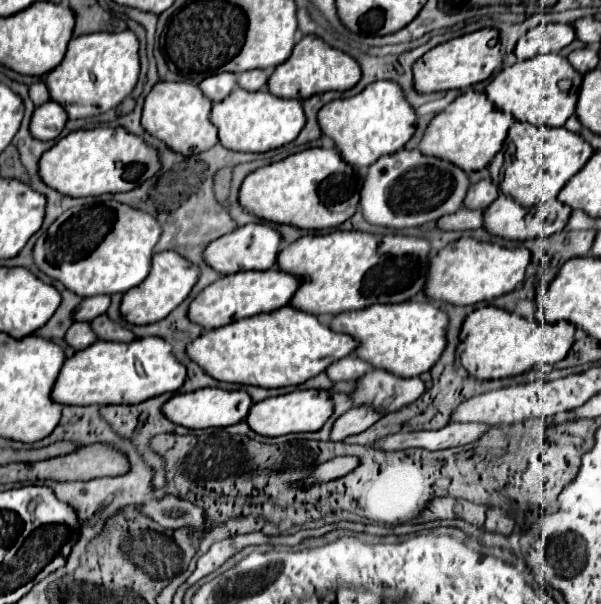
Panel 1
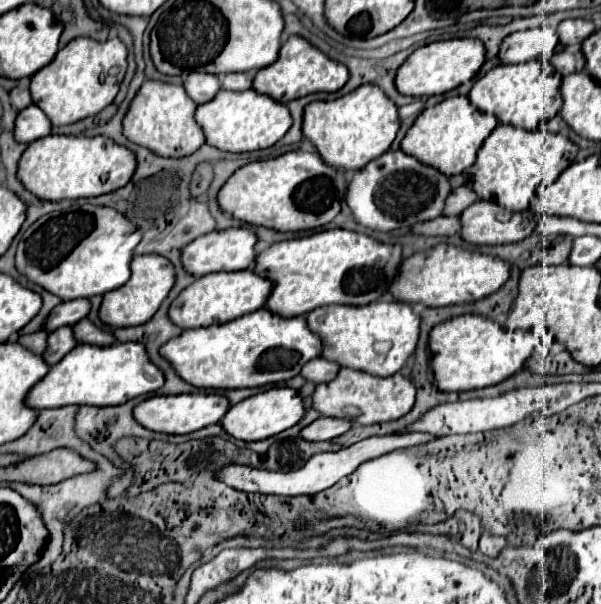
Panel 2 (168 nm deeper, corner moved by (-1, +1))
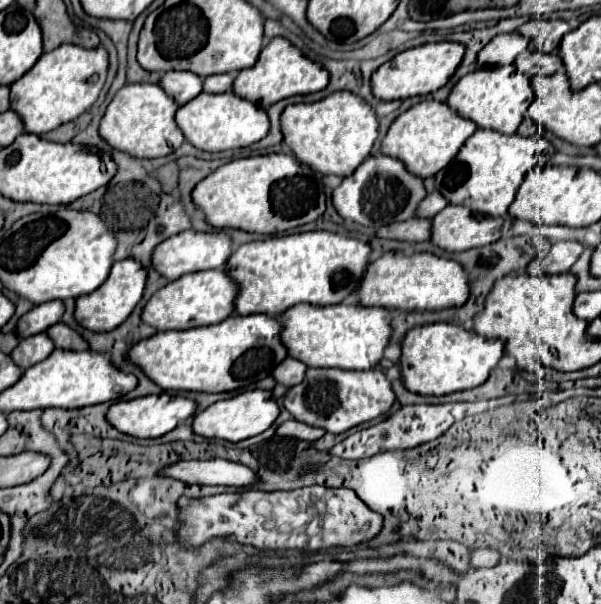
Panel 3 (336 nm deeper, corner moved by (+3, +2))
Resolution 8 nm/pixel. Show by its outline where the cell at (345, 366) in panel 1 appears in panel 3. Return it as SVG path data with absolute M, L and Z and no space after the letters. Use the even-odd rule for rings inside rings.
M287 358L287 362L281 362L281 366L277 366L277 370L273 370L273 376L279 384L297 386L299 382L305 380L305 372L307 372L307 364L303 364L301 360L295 360L295 358Z

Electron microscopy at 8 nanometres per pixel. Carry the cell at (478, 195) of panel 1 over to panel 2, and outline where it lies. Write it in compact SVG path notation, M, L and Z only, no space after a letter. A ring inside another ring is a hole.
M457 187L449 193L449 199L445 201L445 211L443 215L461 215L461 211L465 207L469 207L471 203L475 203L479 197L467 189L467 187Z

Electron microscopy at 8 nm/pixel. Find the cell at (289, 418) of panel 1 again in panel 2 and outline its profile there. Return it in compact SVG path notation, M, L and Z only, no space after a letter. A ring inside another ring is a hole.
M273 387L267 391L261 391L257 395L251 395L237 405L231 405L231 411L225 413L225 419L221 419L221 427L235 439L241 441L261 441L271 435L277 435L289 427L293 427L301 417L305 415L305 407L301 397L295 389L287 387Z

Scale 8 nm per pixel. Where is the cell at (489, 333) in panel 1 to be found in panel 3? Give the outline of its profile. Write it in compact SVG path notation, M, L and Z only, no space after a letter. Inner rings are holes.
M439 322L411 328L405 336L403 350L401 362L405 362L405 386L415 394L443 396L483 384L505 354L505 340L485 338L457 324Z

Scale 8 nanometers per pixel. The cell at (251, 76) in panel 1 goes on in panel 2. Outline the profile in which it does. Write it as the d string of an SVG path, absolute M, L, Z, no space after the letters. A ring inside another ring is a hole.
M245 71L245 73L227 73L221 77L221 87L229 91L245 91L253 87L253 77L255 71Z

